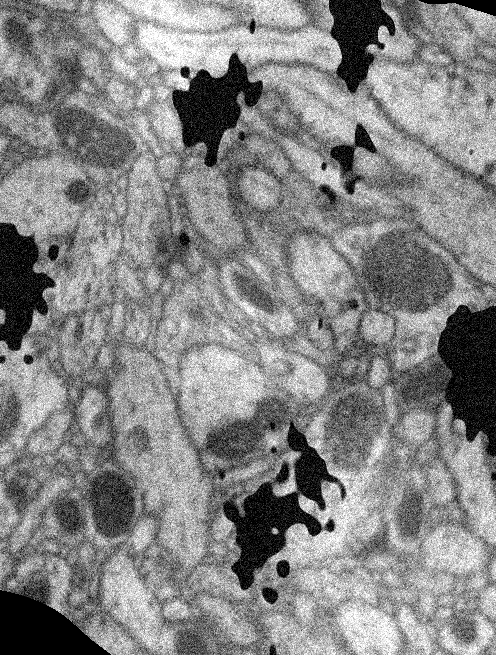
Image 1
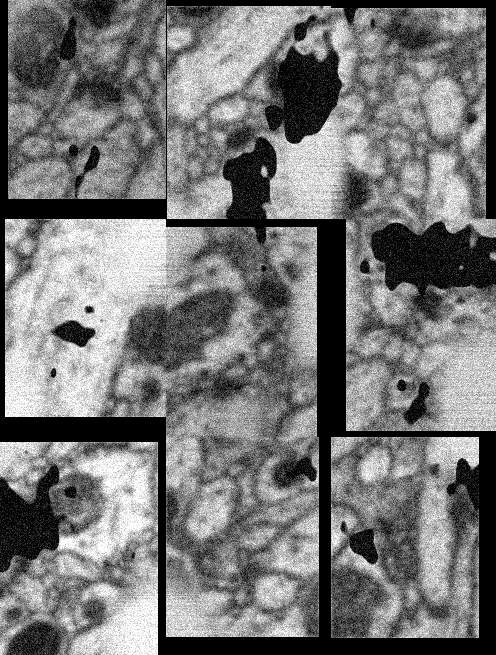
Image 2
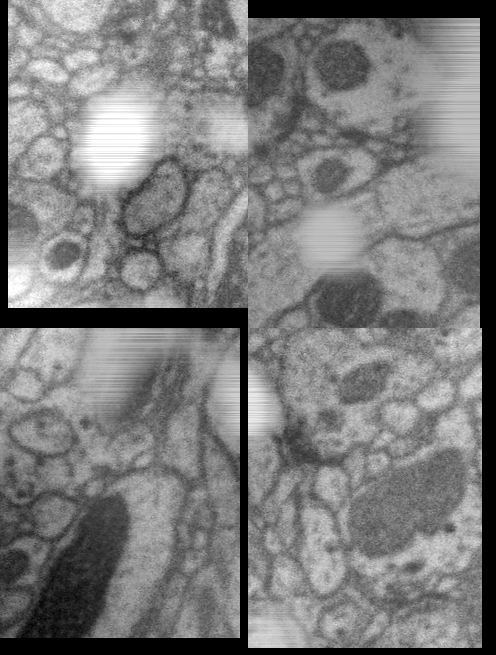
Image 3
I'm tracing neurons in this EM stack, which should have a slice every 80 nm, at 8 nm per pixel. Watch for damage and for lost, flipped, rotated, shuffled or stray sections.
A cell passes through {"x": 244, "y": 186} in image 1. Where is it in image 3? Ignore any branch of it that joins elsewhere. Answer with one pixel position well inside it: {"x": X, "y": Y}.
{"x": 139, "y": 271}

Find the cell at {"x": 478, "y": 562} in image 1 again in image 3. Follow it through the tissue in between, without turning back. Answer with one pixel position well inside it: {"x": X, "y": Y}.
{"x": 330, "y": 488}

